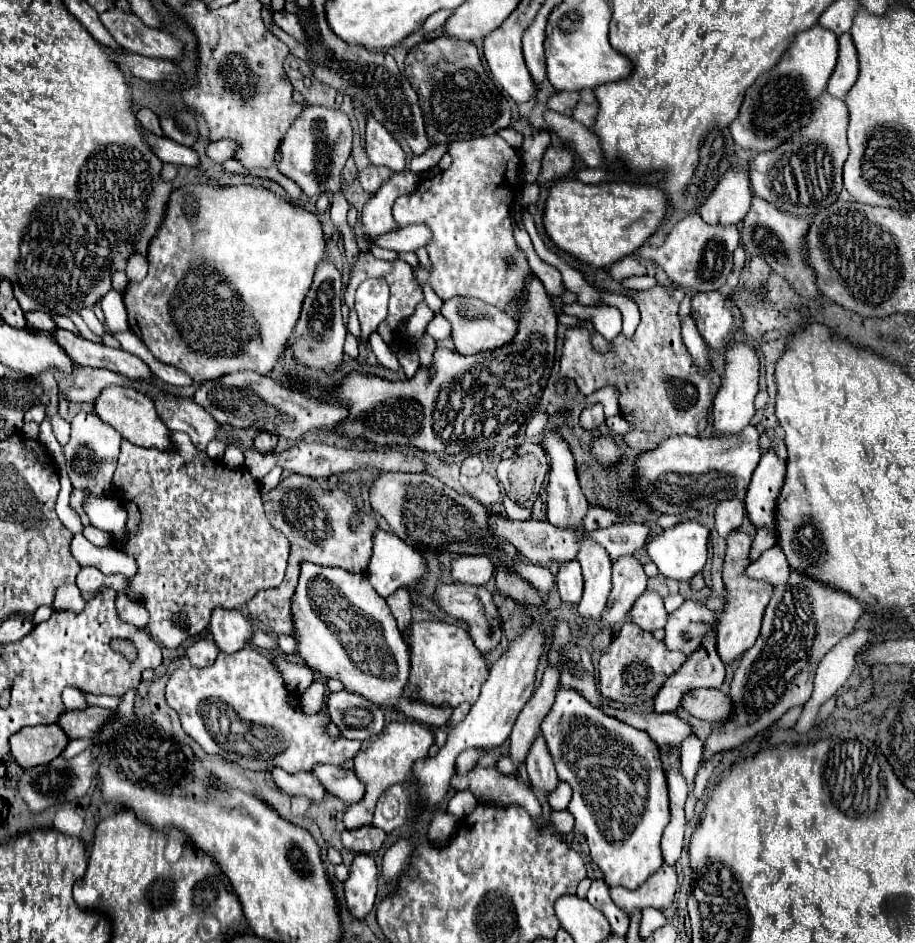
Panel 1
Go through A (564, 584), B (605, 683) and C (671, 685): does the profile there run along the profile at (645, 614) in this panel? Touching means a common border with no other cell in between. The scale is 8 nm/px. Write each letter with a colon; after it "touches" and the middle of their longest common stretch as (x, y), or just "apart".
A: apart
B: touches (639, 625)
C: apart

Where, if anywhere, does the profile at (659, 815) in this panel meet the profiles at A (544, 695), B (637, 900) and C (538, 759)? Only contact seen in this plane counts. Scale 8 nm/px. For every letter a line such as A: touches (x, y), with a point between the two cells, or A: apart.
A: touches (548, 710)
B: touches (641, 883)
C: touches (551, 755)

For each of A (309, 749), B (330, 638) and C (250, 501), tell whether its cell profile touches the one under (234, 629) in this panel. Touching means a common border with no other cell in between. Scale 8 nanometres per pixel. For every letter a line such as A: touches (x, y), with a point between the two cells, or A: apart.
A: touches (234, 651)
B: apart
C: touches (222, 609)

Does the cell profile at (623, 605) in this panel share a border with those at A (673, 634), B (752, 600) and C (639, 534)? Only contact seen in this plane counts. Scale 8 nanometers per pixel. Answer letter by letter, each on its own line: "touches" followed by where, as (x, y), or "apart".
A: apart
B: apart
C: touches (622, 556)

